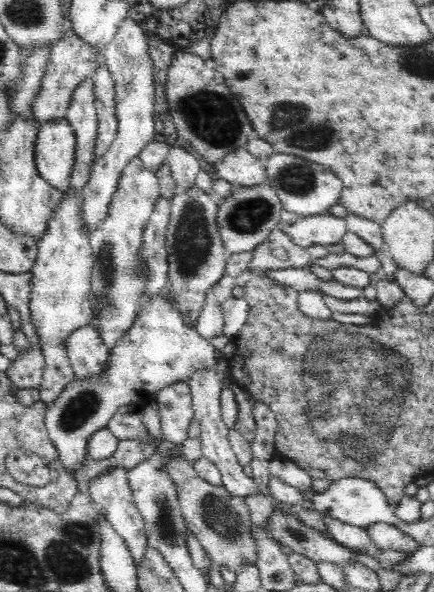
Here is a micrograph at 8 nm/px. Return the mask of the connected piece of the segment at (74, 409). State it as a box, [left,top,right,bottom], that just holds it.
[45,291,218,479]

